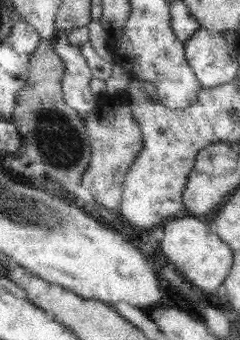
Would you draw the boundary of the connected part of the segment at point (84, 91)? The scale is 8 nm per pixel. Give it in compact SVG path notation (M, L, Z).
M60 29L56 33L51 43L66 64L63 78L66 103L76 109L82 115L82 119L88 120L88 115L92 114L99 100L92 94L92 86L90 86L94 78L93 70L82 53L81 46L70 43L68 38L71 32Z

